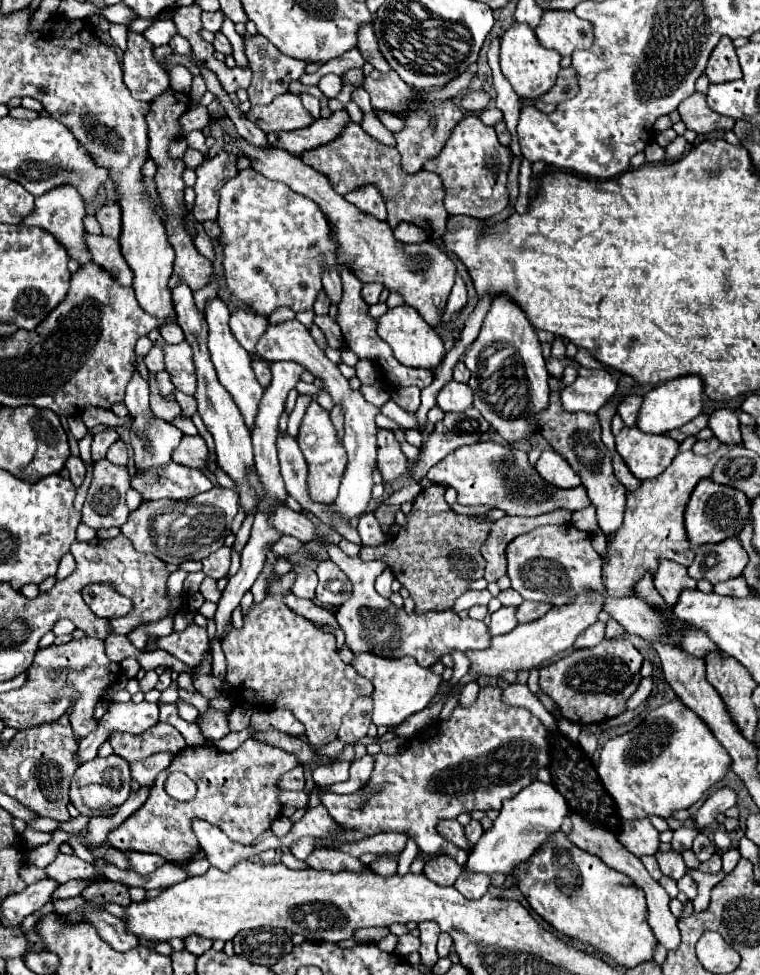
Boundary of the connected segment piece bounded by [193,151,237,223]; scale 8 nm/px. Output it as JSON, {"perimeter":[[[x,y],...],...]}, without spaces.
{"perimeter":[[[221,151],[213,159],[203,161],[197,171],[197,183],[195,183],[195,203],[193,203],[193,217],[199,223],[215,221],[217,217],[217,205],[219,205],[219,187],[223,187],[225,179],[229,179],[229,157],[231,157],[231,177],[237,175],[235,153]]]}

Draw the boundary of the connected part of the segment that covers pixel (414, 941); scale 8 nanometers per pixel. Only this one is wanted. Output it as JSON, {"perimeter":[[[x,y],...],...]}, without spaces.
{"perimeter":[[[407,933],[407,935],[401,935],[399,937],[399,943],[397,943],[397,949],[395,949],[395,953],[397,955],[409,955],[409,953],[413,953],[413,951],[419,951],[419,937],[415,937],[415,935],[411,935],[411,933]]]}

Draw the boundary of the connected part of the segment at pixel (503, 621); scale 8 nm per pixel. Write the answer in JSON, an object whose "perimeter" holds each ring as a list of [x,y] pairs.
{"perimeter":[[[501,607],[499,611],[491,613],[491,621],[487,625],[489,635],[505,635],[517,625],[515,607]]]}

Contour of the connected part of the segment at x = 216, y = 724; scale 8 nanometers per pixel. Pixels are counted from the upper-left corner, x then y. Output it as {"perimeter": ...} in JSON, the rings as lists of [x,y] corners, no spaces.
{"perimeter":[[[207,709],[203,715],[199,715],[197,725],[203,733],[205,739],[217,743],[229,733],[229,713],[231,711],[217,711],[217,709]]]}

